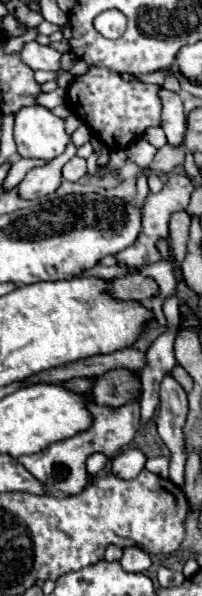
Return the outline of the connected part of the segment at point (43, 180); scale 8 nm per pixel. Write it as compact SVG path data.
M70 143L60 157L48 161L48 165L44 167L36 167L28 171L28 175L18 185L18 195L22 199L40 199L54 193L62 183L62 173L60 173L62 165L74 155L76 155L76 147Z

